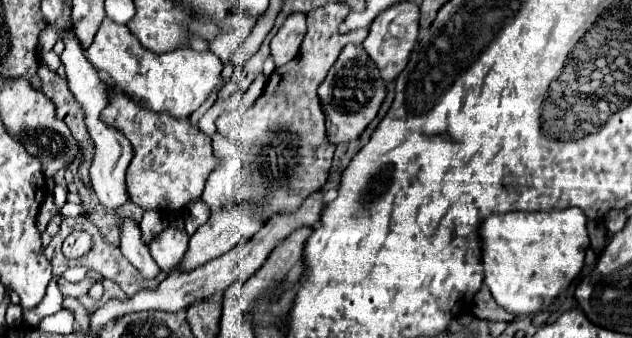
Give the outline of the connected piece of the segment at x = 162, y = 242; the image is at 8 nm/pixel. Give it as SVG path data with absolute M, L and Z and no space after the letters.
M164 228L148 242L152 258L164 272L172 272L178 266L178 262L186 252L186 244L188 244L188 234L176 228Z

